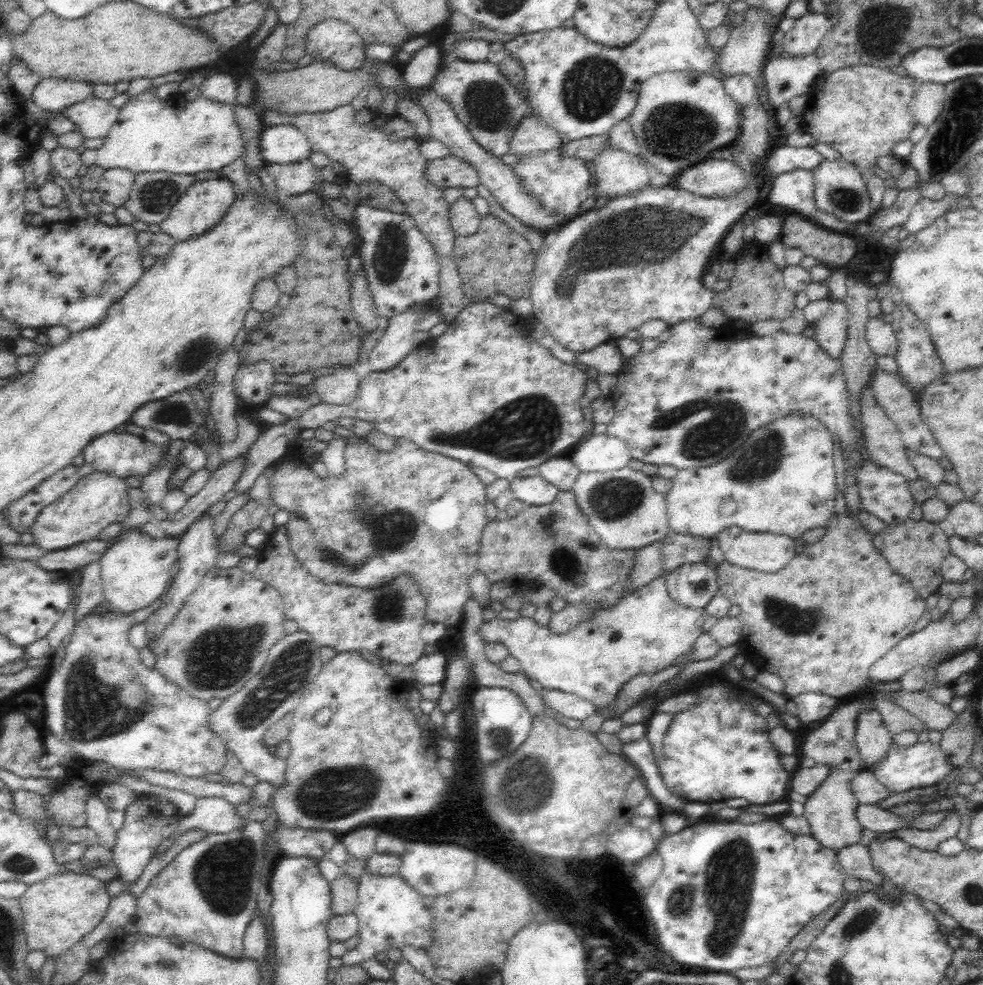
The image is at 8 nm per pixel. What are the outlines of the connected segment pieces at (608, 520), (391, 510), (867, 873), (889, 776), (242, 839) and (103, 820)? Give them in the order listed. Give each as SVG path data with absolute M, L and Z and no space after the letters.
M626 466L614 472L580 473L572 491L576 505L608 549L638 550L664 540L670 532L666 498L654 489L652 478L643 472Z
M396 437L397 443L390 452L380 452L370 445L369 441L362 444L346 445L345 461L346 472L342 476L330 476L321 480L310 467L300 467L296 465L296 460L302 454L297 446L290 445L288 452L274 462L272 467L275 468L271 485L271 496L274 497L274 504L279 506L281 511L288 511L289 522L286 524L287 535L290 537L290 549L296 555L297 560L306 568L312 576L323 580L328 584L342 583L346 586L357 586L358 588L378 588L390 580L394 580L394 576L407 572L410 576L414 576L414 580L418 582L418 588L422 592L422 596L426 599L426 619L433 623L444 623L446 627L455 626L462 620L464 615L464 604L471 596L469 580L472 574L478 568L478 560L480 558L480 548L482 548L483 532L489 524L486 516L486 488L484 484L472 473L472 470L466 463L459 460L438 454L437 452L428 452L408 439Z
M859 843L845 846L835 855L846 871L846 876L866 880L875 885L886 883L884 876L874 868L869 849Z
M892 738L892 744L890 744L886 754L887 756L883 757L883 760L879 761L878 765L866 770L872 771L872 775L876 777L879 783L882 783L882 786L886 787L886 791L890 791L890 794L939 785L955 769L954 765L948 761L946 754L940 750L937 741L918 741L910 744L910 746L902 746Z
M248 821L242 828L224 833L209 833L202 840L180 851L154 878L137 900L135 922L140 933L158 937L180 937L221 956L243 958L246 927L257 914L256 898L260 892L260 875L268 864L264 855L262 822Z
M97 793L86 796L86 824L97 832L99 844L112 851L116 842L116 829L109 821L109 811Z

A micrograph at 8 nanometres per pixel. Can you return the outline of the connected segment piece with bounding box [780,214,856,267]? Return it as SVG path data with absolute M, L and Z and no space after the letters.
M800 214L783 217L780 239L787 247L801 248L831 267L845 267L856 254L856 240L836 233Z

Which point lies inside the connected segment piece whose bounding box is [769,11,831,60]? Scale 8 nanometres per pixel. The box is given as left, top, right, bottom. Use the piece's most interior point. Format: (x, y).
(809, 31)

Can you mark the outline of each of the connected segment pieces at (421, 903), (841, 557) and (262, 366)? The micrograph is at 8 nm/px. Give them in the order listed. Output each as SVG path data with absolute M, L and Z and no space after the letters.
M366 868L359 878L357 888L358 944L342 956L344 965L361 965L368 960L376 960L380 952L392 948L403 950L410 946L426 950L433 943L433 912L430 912L431 897L416 892L398 874L392 876L372 876Z
M845 514L833 515L825 526L828 527L828 530L826 530L824 537L818 540L816 544L806 544L804 552L797 554L796 558L781 571L763 573L754 569L736 566L726 560L713 567L716 571L718 592L726 595L731 604L740 606L741 612L737 615L738 620L743 625L742 638L738 642L740 652L745 654L750 661L759 661L763 670L780 676L785 684L783 692L790 698L803 692L822 693L840 700L851 698L857 691L860 691L860 687L864 686L864 683L868 680L872 664L882 658L891 648L894 648L905 636L912 633L919 618L927 610L926 600L914 590L913 585L906 580L905 576L898 574L890 566L882 552L876 549L873 534L862 527L862 524L857 520L856 514L852 516L846 516Z
M267 360L242 364L234 374L235 392L254 409L264 406L272 396L276 375L273 363Z

